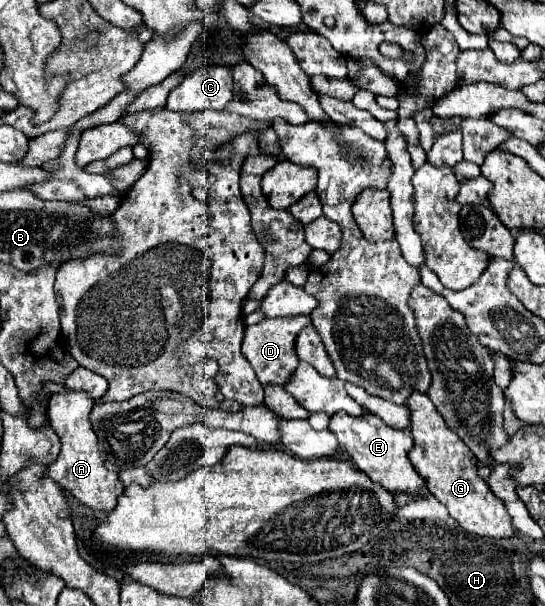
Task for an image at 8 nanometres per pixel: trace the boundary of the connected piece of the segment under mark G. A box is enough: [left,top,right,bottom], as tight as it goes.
[406,392,516,538]

